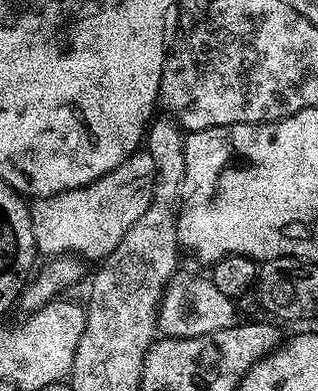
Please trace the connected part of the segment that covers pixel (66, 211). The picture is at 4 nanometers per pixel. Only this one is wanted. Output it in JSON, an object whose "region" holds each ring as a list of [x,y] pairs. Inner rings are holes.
{"region":[[[139,151],[84,189],[66,189],[35,200],[30,218],[39,254],[47,258],[77,255],[82,259],[88,257],[93,263],[101,262],[114,250],[116,243],[128,235],[128,227],[148,211],[157,177],[152,155]]]}

